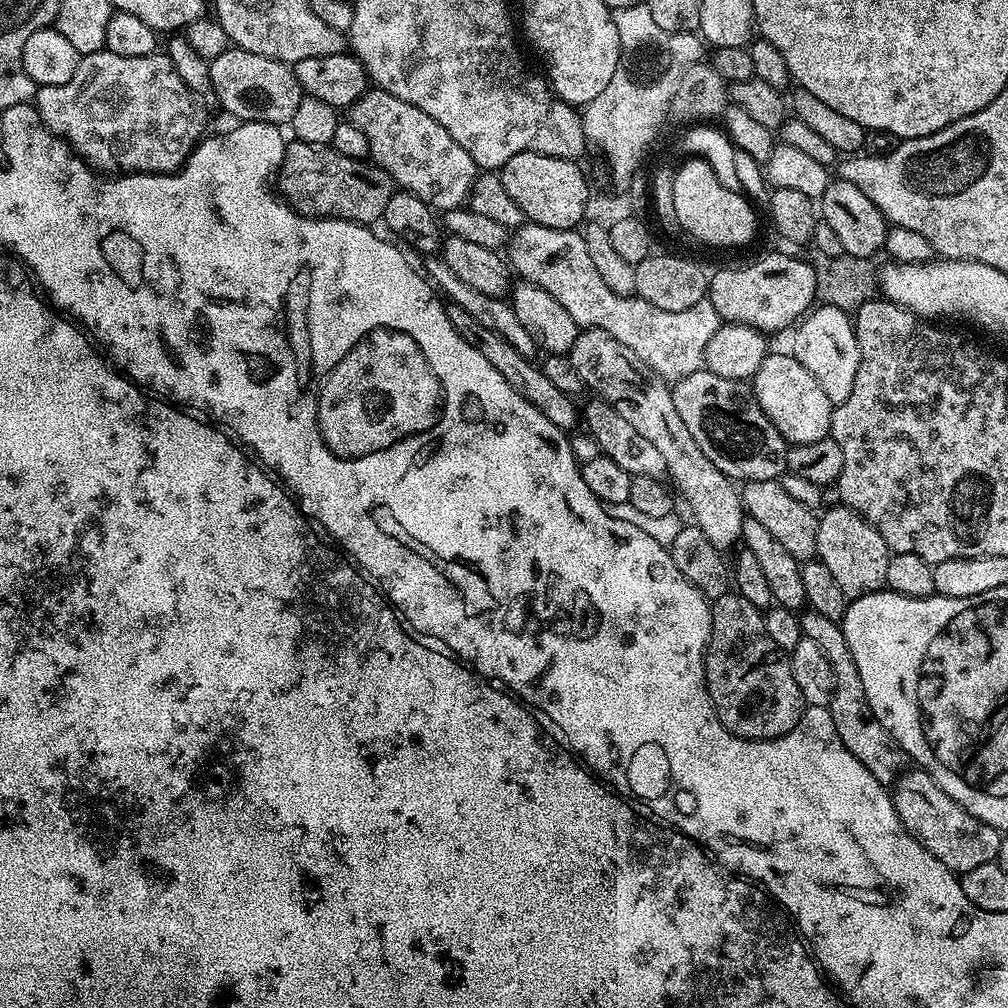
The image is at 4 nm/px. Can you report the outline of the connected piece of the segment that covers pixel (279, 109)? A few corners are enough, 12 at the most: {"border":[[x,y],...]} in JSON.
{"border":[[230,46],[211,95],[237,121],[287,125],[302,95],[280,60]]}

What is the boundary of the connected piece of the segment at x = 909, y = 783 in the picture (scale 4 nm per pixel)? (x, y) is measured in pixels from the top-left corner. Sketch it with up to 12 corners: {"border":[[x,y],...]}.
{"border":[[929,772],[890,792],[902,826],[963,874],[1000,855],[1000,829],[954,802]]}

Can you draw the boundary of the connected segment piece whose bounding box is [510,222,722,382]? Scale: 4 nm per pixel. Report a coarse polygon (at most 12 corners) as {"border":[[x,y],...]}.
{"border":[[525,222],[510,268],[668,382],[704,368],[707,298],[650,306],[602,282],[579,231]]}

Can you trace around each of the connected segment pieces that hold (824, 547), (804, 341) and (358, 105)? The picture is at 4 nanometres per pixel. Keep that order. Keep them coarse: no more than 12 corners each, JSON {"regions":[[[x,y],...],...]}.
{"regions":[[[825,507],[816,556],[844,596],[886,585],[882,534],[853,508]],[[817,307],[795,325],[791,355],[833,406],[860,365],[853,317]],[[372,86],[347,109],[371,163],[440,214],[476,163],[418,106]]]}

